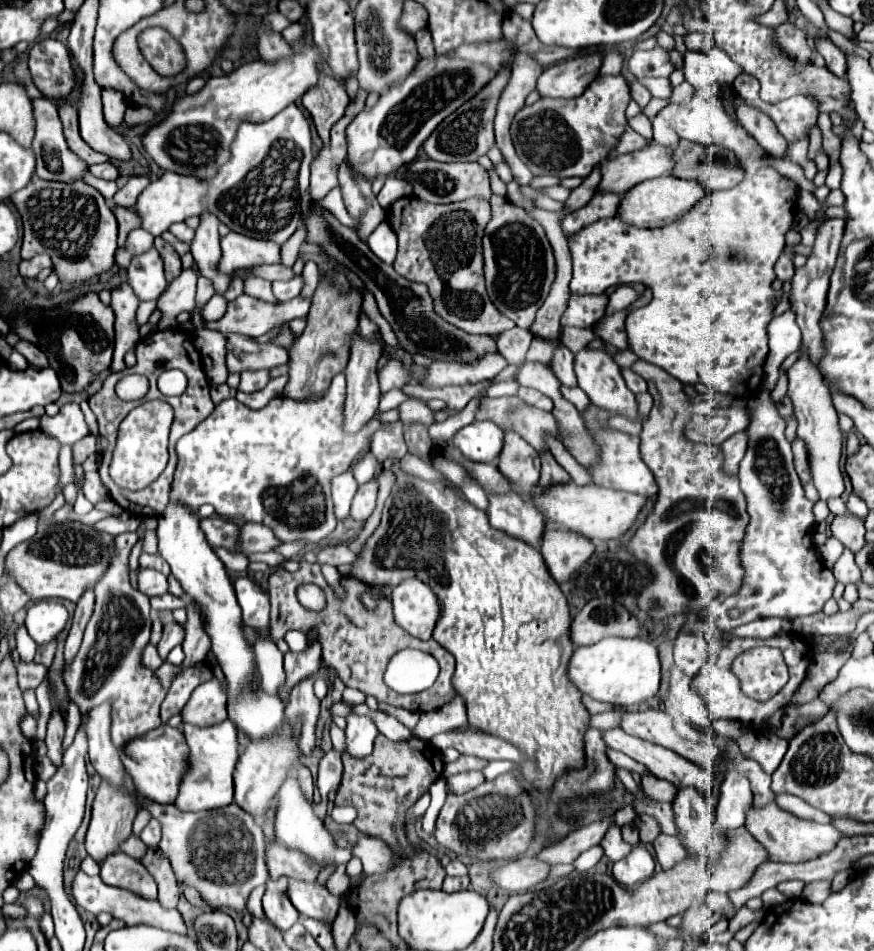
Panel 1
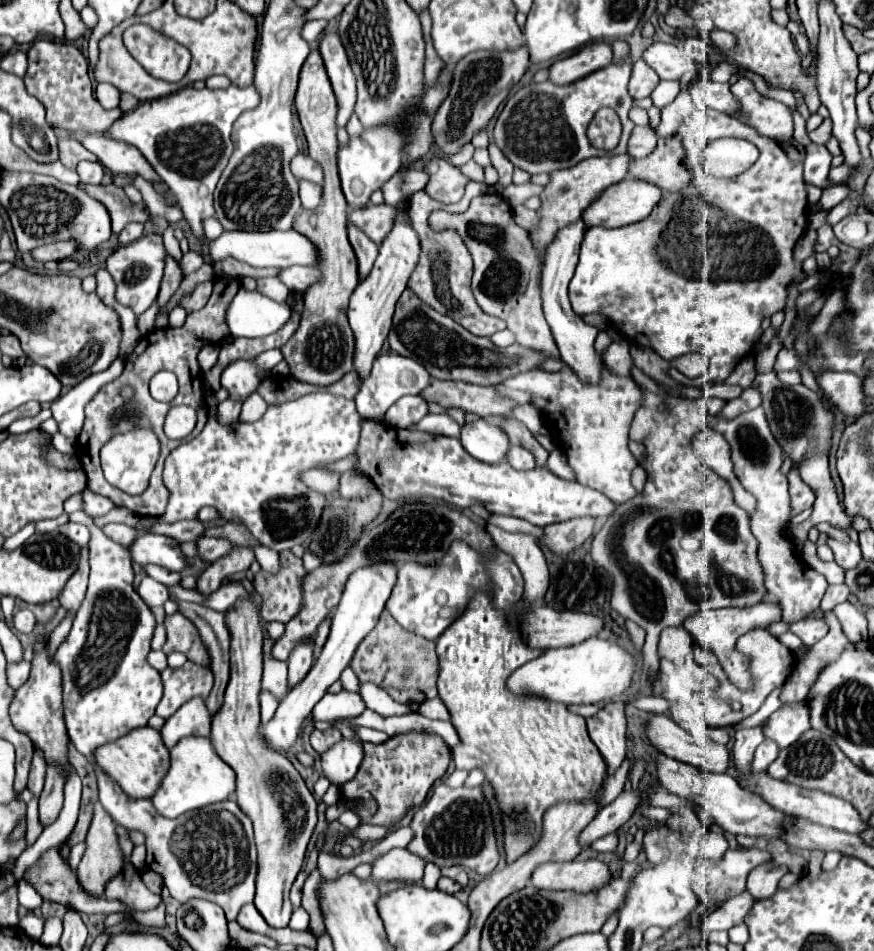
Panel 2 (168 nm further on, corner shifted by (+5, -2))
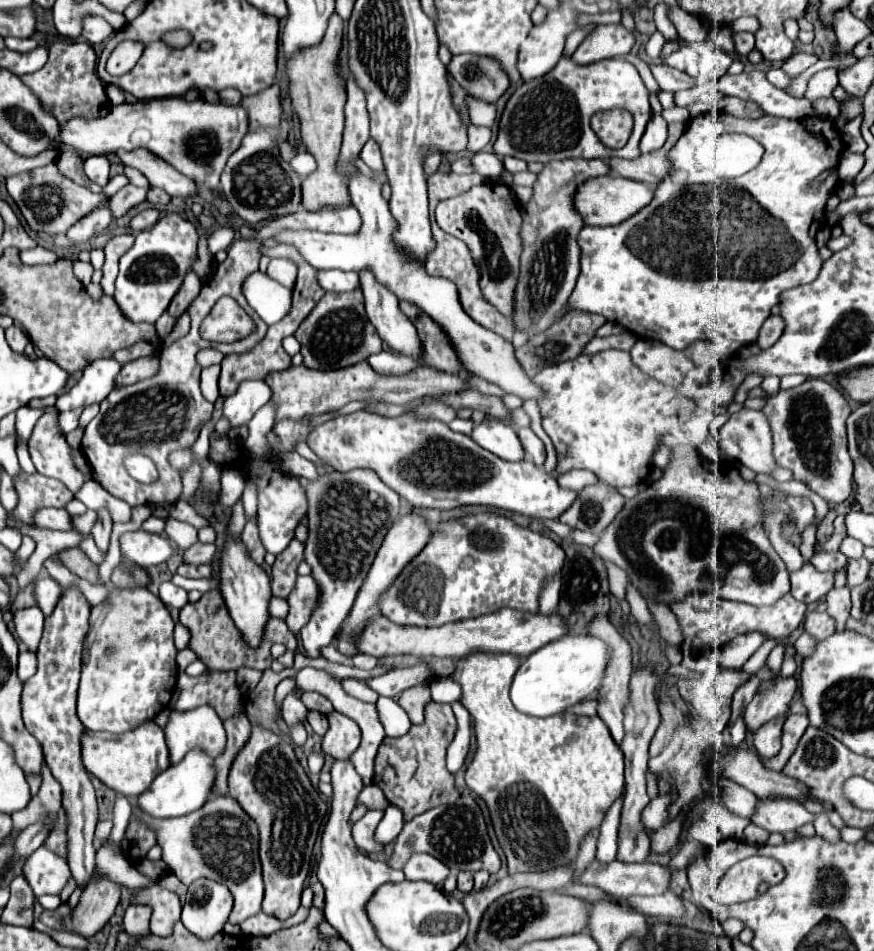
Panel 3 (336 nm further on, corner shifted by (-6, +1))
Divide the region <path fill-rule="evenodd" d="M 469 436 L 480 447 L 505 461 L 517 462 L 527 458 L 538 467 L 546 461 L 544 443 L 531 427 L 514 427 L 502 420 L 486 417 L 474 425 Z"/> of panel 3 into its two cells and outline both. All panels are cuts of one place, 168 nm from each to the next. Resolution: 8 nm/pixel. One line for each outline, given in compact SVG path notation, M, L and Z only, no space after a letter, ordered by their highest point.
M486 417L480 424L475 424L472 434L469 435L473 441L486 449L486 451L500 457L505 461L517 462L525 459L524 447L520 444L518 434L514 425L507 424L502 420Z
M515 427L515 431L520 439L520 444L524 447L525 458L531 460L538 467L544 465L546 461L546 449L542 440L536 436L531 427Z

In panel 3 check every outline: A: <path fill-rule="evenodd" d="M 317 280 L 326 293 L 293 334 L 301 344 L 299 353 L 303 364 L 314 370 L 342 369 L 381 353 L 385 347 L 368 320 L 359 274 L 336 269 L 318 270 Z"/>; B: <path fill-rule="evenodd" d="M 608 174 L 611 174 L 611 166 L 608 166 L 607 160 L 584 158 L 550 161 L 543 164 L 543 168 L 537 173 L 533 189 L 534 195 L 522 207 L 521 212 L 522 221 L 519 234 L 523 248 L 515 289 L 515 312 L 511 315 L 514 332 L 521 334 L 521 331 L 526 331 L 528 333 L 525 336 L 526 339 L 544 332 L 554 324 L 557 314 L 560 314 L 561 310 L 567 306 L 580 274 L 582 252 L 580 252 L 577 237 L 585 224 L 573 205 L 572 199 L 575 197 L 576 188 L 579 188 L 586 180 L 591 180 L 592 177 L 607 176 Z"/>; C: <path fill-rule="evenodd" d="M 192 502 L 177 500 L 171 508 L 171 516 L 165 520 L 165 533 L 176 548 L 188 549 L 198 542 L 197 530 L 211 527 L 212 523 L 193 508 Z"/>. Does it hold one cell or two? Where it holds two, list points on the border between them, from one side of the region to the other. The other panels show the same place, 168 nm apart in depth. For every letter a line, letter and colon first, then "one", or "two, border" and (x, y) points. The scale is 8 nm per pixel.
A: two, border (360, 288), (350, 291), (326, 292)
B: one
C: two, border (171, 516), (187, 522), (197, 529)

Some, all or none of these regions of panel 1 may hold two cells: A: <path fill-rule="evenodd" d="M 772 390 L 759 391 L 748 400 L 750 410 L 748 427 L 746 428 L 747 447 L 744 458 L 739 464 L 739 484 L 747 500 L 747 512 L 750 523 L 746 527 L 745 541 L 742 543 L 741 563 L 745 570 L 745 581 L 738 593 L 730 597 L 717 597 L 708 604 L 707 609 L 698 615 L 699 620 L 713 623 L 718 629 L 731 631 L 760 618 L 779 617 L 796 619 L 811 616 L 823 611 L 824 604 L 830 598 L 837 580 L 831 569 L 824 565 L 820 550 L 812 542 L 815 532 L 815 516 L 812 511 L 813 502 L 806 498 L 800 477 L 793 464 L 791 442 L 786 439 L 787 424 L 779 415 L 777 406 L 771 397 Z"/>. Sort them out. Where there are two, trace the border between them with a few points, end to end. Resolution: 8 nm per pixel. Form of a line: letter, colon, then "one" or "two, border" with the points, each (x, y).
A: one

